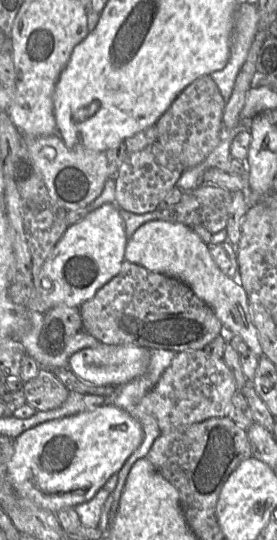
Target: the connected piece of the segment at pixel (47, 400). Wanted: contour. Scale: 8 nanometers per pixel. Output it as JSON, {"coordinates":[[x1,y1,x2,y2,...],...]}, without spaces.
{"coordinates":[[40,368,36,378,25,382,22,391,27,403,37,411,60,407,68,398,69,391,50,369]]}

